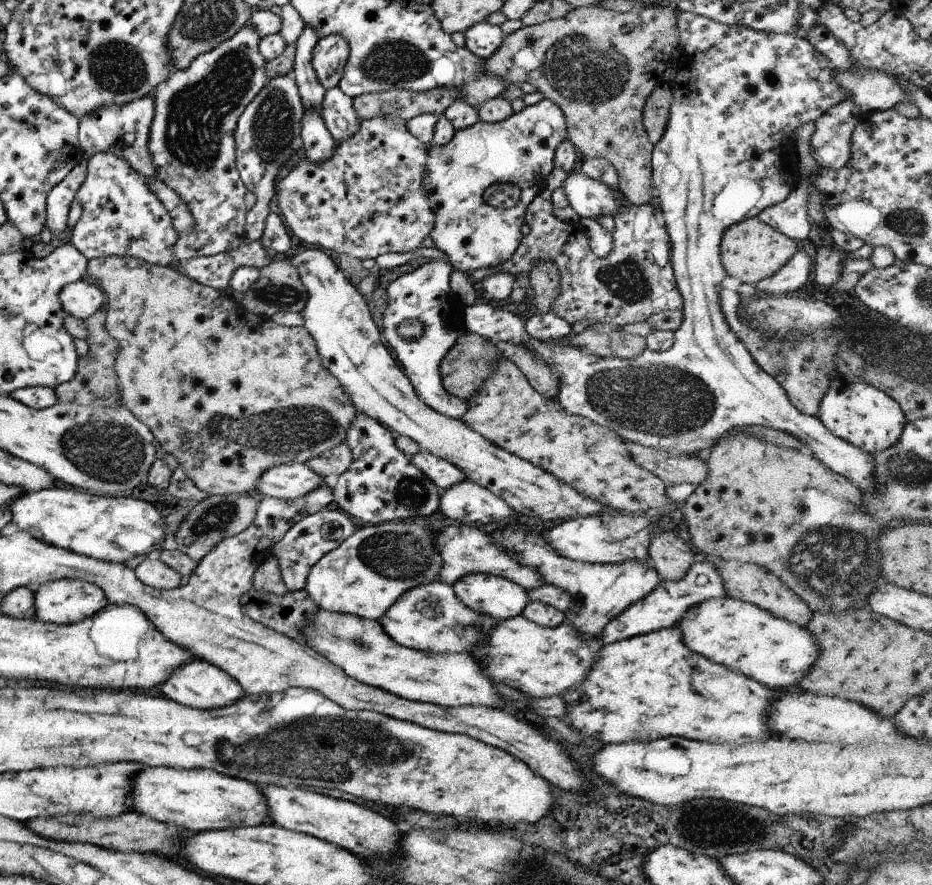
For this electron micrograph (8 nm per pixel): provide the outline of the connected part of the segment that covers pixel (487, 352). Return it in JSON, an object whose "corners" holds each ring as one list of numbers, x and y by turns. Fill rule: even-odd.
{"corners":[[464,331,458,337,456,344,448,351,448,354,441,360,440,376,442,386,454,396,468,401,469,398,479,391,487,376,495,369,497,360,502,356,495,347,494,342,479,334]]}

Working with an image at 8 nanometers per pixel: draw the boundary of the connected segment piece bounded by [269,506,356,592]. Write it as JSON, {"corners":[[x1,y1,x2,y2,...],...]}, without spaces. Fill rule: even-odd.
{"corners":[[328,507,317,513,304,517,286,532,286,534,269,548,270,555,276,558,282,580,290,592,298,592,305,588,310,569,330,551,341,545,356,532,354,522,344,511,337,507]]}

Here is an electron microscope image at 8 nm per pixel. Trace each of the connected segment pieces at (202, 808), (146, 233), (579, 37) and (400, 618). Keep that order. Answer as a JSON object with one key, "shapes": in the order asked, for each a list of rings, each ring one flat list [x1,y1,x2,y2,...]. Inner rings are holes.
{"shapes":[[[146,768,133,779,131,810,158,822,184,827,190,834,271,822,261,786,210,769]],[[112,153,95,154,86,163,87,173,75,196,82,203,82,214,68,242,88,261,114,255,168,267,176,260,173,246,179,233,173,229,168,211,149,189,145,177]],[[588,5,587,7,572,8,566,16,562,18,547,20,546,22,528,25,519,28,506,35,503,38,502,44,498,50,485,59,483,70,501,81,508,81,510,83,519,84,521,82,529,82,542,92,544,98,552,100,564,113,569,139,572,144,578,148,578,152,586,158,599,158,606,159,612,163,612,166,617,170,619,181,618,188,622,192,624,198,632,205,645,205,654,196,655,190,652,181,652,155,653,155,653,142,649,140,648,133,643,125,643,110,646,106,648,97,653,93,653,90,661,83,661,71,668,68,676,62,675,52,680,48,679,44,679,30,677,29,677,12,680,12,675,5,670,7,661,5,647,5,642,10,629,10,629,11,615,11,605,9,598,5]],[[438,579,405,592,377,621,394,642,429,653,466,653,482,640,482,616,468,608,456,596,451,585]]]}

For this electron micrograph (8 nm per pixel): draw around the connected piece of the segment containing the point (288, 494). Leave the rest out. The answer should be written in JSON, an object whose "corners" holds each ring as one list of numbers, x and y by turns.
{"corners":[[300,462,282,463,272,465,263,475,260,475,254,494,258,498,295,499,309,493,322,483,324,483,323,478,310,470,308,465]]}

